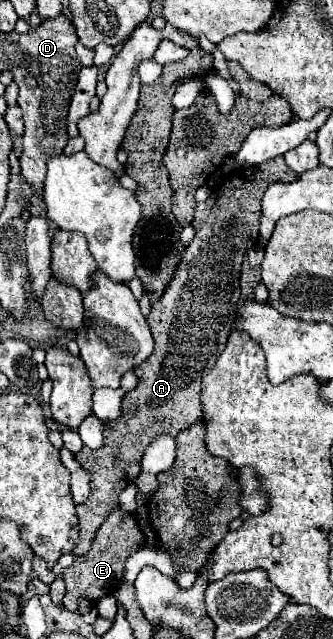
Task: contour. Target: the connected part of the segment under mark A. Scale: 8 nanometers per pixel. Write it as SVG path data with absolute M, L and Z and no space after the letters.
M275 157L263 165L257 165L255 169L237 169L233 171L213 193L205 203L197 203L195 217L191 225L195 227L195 239L189 243L189 247L183 253L183 261L179 263L179 269L171 281L171 285L165 289L165 295L153 305L147 325L155 339L155 351L147 361L137 365L133 373L139 379L139 385L125 393L123 397L123 415L115 421L105 423L105 443L99 449L87 449L83 447L75 459L91 477L91 495L83 505L77 505L77 517L79 517L79 545L73 549L73 555L85 555L95 539L97 529L107 519L107 515L113 511L113 507L119 507L117 497L121 491L129 485L129 479L135 479L141 473L141 459L147 445L163 435L169 433L171 437L177 437L183 429L191 427L193 423L203 419L203 405L201 405L201 379L207 375L217 357L225 349L225 341L229 337L229 331L235 327L237 317L237 303L239 303L239 269L243 263L245 253L257 245L259 237L259 219L261 219L261 197L267 191L271 183L277 181L297 181L299 175L291 171L283 157Z

